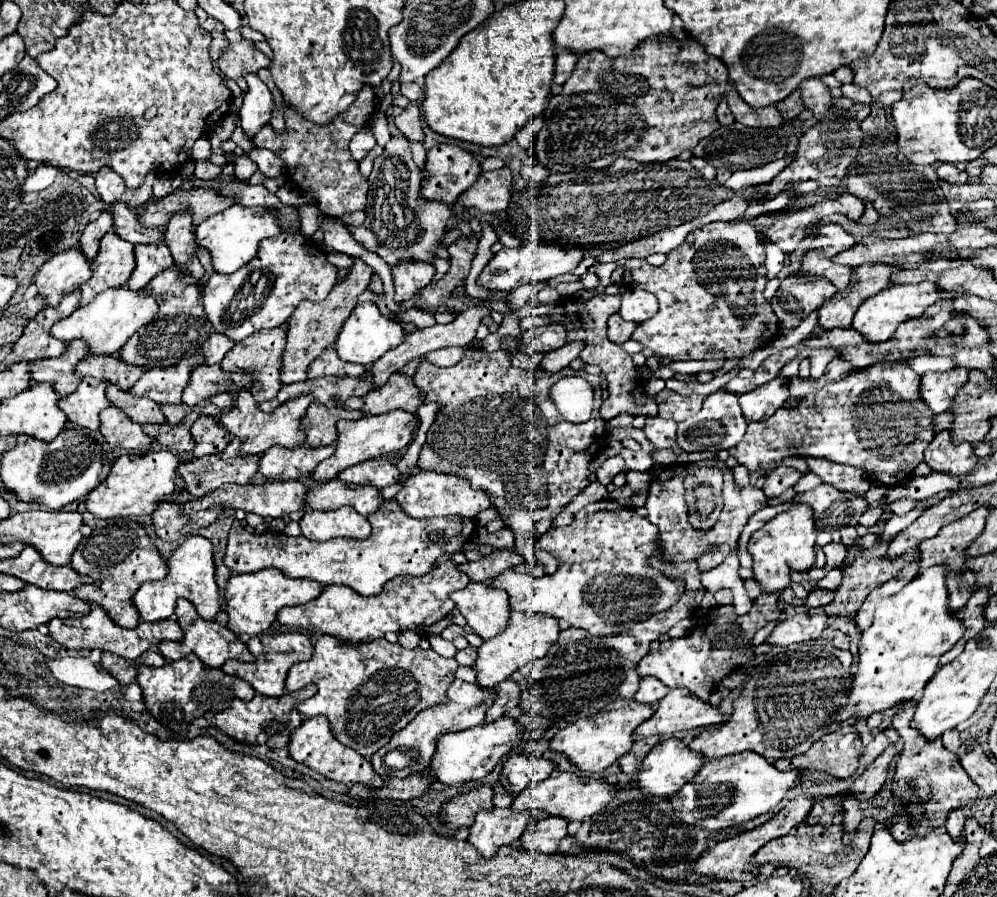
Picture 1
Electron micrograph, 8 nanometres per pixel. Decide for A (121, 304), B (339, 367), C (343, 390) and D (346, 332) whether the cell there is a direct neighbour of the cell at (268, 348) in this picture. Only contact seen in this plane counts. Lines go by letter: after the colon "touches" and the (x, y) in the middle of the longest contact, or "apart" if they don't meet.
A: apart
B: apart
C: touches (274, 397)
D: apart

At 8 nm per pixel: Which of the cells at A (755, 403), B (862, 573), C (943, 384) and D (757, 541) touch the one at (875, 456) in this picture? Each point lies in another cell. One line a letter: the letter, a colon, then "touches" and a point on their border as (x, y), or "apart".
A: touches (760, 420)
B: apart
C: touches (923, 397)
D: apart

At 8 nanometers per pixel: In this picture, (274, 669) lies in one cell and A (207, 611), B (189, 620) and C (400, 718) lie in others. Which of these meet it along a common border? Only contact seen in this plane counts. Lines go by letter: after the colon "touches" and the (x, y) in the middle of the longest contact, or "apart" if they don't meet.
A: apart
B: touches (243, 660)
C: touches (297, 662)

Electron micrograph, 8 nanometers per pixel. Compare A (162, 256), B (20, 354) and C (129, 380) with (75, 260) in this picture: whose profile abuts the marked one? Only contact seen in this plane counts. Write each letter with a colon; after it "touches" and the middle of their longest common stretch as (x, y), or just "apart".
A: apart
B: touches (64, 296)
C: apart

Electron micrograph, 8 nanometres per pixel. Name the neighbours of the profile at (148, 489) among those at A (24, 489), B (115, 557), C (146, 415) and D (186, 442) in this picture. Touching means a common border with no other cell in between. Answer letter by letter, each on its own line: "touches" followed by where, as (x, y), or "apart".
A: touches (100, 483)
B: touches (122, 517)
C: apart
D: touches (175, 451)

